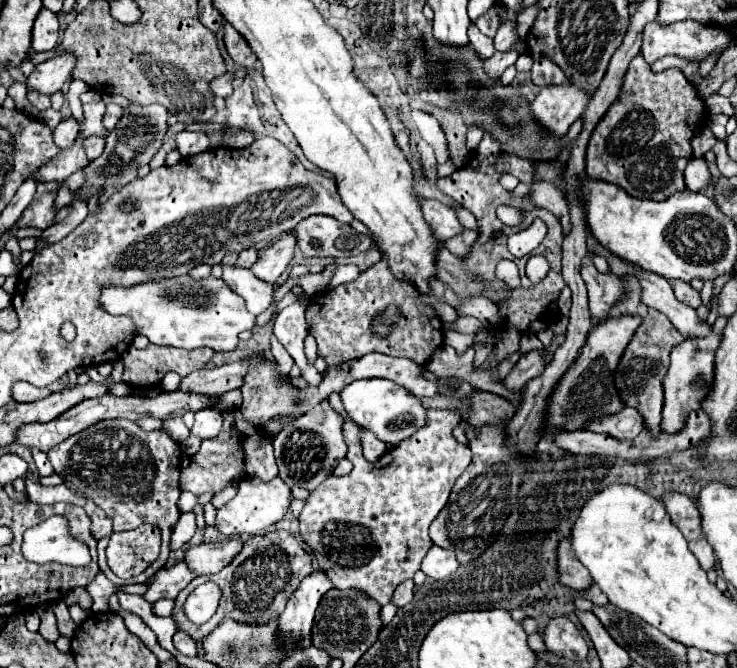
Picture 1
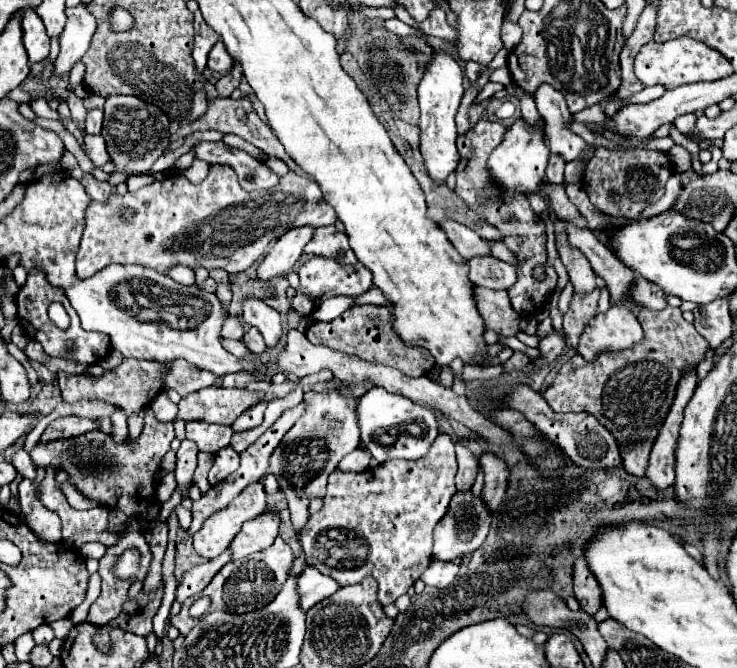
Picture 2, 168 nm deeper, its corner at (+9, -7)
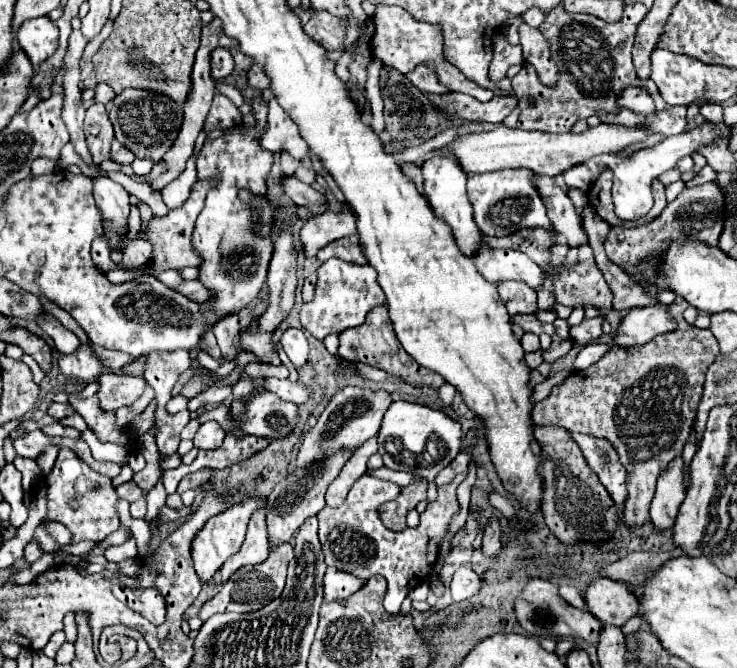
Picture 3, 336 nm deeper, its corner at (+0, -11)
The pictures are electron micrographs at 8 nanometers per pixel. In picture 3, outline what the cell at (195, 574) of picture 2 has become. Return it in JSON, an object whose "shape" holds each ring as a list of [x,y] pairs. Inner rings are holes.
{"shape":[[[262,507],[260,511],[256,511],[256,515],[252,515],[248,523],[248,533],[242,549],[222,565],[220,569],[222,581],[226,581],[234,571],[238,571],[244,565],[264,563],[266,557],[268,557],[268,531],[266,531],[266,509]]]}

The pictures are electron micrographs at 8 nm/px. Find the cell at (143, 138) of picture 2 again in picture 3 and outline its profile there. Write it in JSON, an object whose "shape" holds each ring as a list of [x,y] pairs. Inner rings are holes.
{"shape":[[[126,89],[114,97],[114,107],[110,109],[110,123],[114,125],[116,139],[124,143],[136,157],[152,157],[156,163],[164,157],[180,131],[182,105],[148,89]]]}

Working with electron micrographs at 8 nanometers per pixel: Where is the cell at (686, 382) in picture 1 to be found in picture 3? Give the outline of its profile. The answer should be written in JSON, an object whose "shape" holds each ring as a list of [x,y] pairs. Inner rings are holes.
{"shape":[[[678,457],[672,461],[670,469],[664,475],[660,475],[656,495],[650,505],[650,519],[656,531],[674,527],[678,507],[684,501],[684,495],[686,495],[686,489],[682,481],[682,457]]]}

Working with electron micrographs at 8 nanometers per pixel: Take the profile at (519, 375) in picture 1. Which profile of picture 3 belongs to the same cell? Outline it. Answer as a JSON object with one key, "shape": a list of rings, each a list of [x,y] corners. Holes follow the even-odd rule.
{"shape":[[[594,317],[594,319],[584,319],[580,325],[570,327],[570,335],[576,341],[576,345],[584,347],[592,341],[596,341],[602,335],[602,323],[606,319],[604,317]]]}

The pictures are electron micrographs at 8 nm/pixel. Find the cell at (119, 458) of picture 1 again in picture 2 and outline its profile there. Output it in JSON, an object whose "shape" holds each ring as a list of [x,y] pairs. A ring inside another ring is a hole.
{"shape":[[[147,411],[145,427],[135,443],[131,439],[125,439],[123,443],[117,443],[111,435],[103,431],[91,431],[73,439],[61,439],[61,441],[49,441],[43,445],[35,445],[29,455],[37,467],[55,467],[63,469],[69,475],[69,485],[73,485],[77,491],[81,491],[87,499],[95,499],[101,505],[113,509],[113,511],[123,511],[127,515],[127,523],[123,525],[123,535],[119,541],[111,547],[107,547],[107,553],[99,559],[99,575],[101,575],[101,595],[99,599],[91,605],[87,623],[93,625],[107,625],[111,619],[115,619],[123,603],[127,601],[127,591],[133,581],[143,581],[149,573],[149,565],[153,561],[153,553],[149,549],[149,543],[145,541],[145,531],[139,523],[139,515],[145,513],[155,501],[155,489],[157,489],[157,473],[161,469],[161,459],[169,451],[169,443],[173,441],[173,421],[161,423],[155,419],[153,411]],[[129,547],[137,547],[141,551],[141,569],[137,575],[133,575],[127,581],[115,579],[111,573],[111,563],[113,559],[123,553]]]}

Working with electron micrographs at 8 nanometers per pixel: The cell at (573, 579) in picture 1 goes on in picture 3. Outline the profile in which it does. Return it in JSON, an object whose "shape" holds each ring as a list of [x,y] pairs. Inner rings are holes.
{"shape":[[[596,579],[586,591],[588,611],[602,623],[622,627],[630,617],[638,615],[640,603],[624,583],[612,579]]]}

